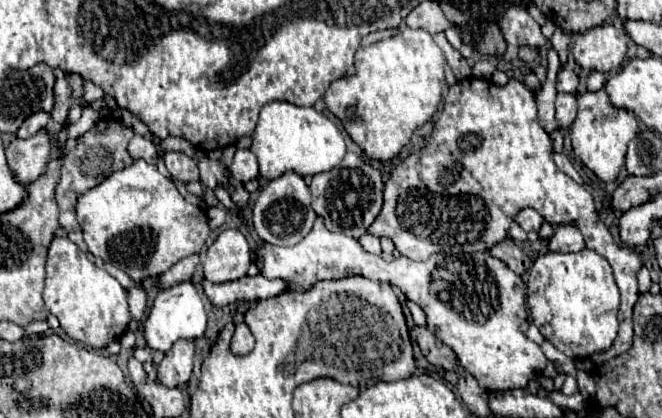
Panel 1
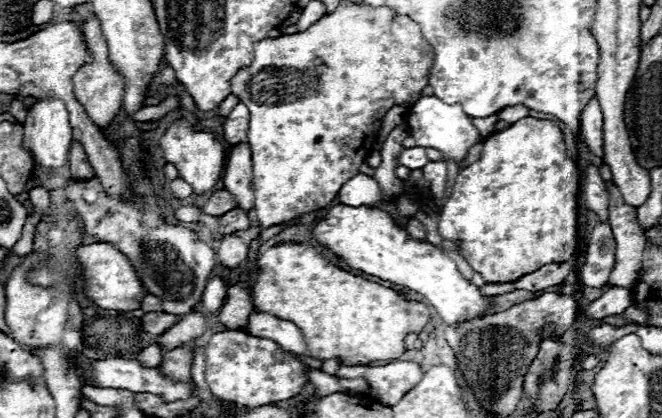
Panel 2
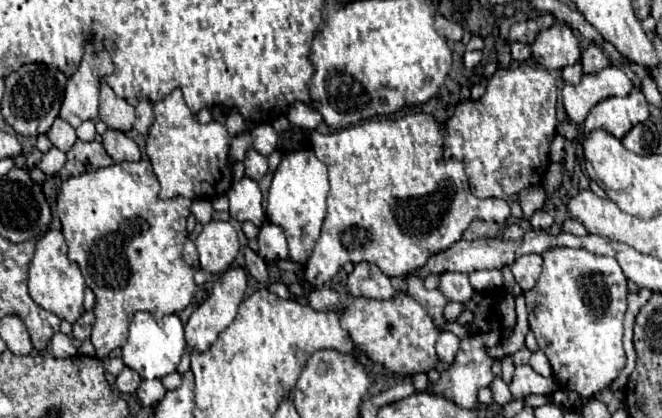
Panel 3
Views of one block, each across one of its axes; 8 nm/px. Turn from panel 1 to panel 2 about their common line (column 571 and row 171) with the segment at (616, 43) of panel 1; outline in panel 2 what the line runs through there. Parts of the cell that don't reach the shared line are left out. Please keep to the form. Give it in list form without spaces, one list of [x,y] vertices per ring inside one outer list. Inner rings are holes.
[[[36,98],[36,102],[28,108],[24,122],[24,146],[34,152],[38,164],[46,166],[44,170],[54,172],[66,162],[66,154],[72,148],[72,130],[68,124],[68,114],[64,106],[52,104],[52,98]]]

